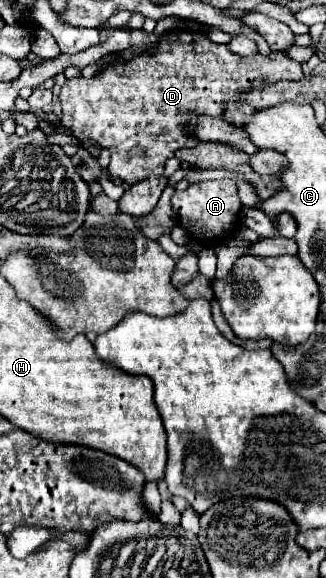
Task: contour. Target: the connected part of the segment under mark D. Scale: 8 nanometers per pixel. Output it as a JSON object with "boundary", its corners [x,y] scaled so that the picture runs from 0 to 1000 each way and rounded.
{"boundary":[[[534,50],[491,64],[491,74],[472,95],[454,95],[454,99],[417,95],[399,106],[344,109],[325,119],[313,119],[294,133],[276,133],[276,137],[264,133],[209,137],[184,157],[184,178],[190,178],[184,213],[202,223],[215,223],[233,240],[282,240],[337,261],[337,272],[344,272],[337,303],[405,320],[362,348],[362,365],[405,375],[442,375],[479,358],[515,317],[515,310],[448,310],[448,306],[491,303],[509,275],[528,272],[546,258],[607,251],[607,240],[595,240],[595,234],[583,234],[577,225],[558,225],[571,223],[571,213],[583,213],[595,202],[613,202],[613,199],[681,202],[693,189],[687,182],[748,178],[742,164],[755,157],[816,151],[865,137],[914,140],[926,133],[933,133],[926,112],[890,102],[877,92],[828,92],[816,99],[785,92],[785,95],[736,99],[712,92],[693,78],[650,74],[626,57],[583,57],[583,54]]]}

